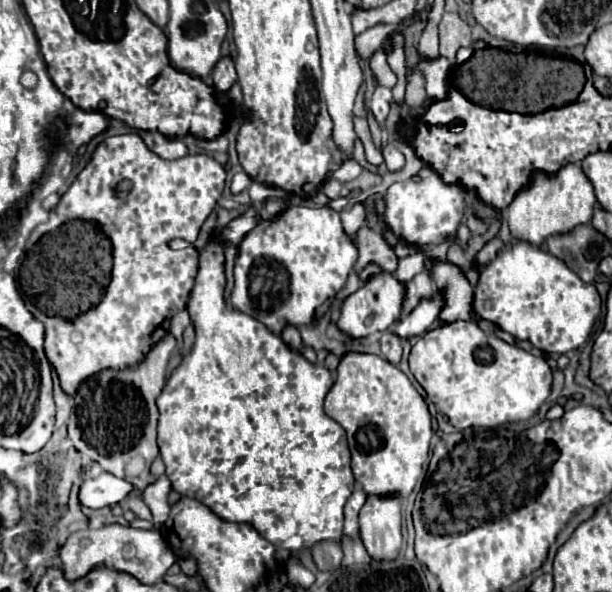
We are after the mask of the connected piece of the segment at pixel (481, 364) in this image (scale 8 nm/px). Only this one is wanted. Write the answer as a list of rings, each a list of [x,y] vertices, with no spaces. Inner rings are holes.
[[[465,320],[447,322],[425,332],[411,348],[409,368],[423,386],[429,402],[433,402],[457,430],[471,426],[493,428],[505,422],[529,420],[547,400],[553,380],[551,368],[543,358]]]

